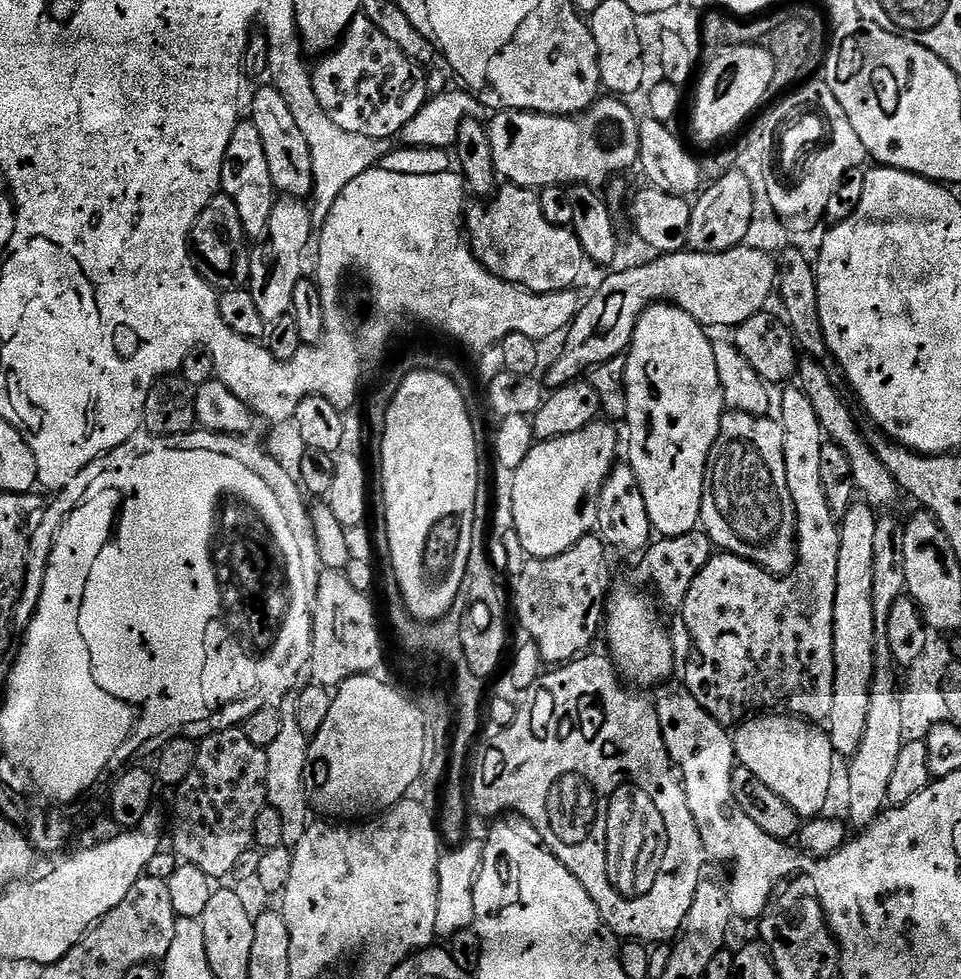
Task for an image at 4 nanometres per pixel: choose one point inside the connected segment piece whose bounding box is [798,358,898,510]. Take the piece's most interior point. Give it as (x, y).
(873, 483)

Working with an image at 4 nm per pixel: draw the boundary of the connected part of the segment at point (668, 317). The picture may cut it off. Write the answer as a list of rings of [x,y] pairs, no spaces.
[[[657,302],[640,315],[623,361],[624,396],[628,399],[626,462],[642,486],[646,514],[661,537],[698,528],[708,455],[726,411],[713,341],[707,335],[704,325],[690,318],[686,310]]]

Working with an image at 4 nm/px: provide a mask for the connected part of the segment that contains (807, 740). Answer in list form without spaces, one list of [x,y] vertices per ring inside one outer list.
[[[764,714],[743,721],[735,729],[734,743],[739,766],[750,770],[759,782],[765,783],[783,802],[788,803],[799,817],[813,818],[821,815],[826,794],[829,793],[830,772],[836,754],[823,727],[787,714]]]

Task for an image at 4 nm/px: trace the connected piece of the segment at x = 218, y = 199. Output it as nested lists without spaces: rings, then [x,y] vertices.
[[[217,194],[208,203],[206,210],[198,214],[192,227],[190,251],[198,274],[213,288],[227,290],[247,285],[250,274],[250,241],[242,226],[238,206],[234,206],[234,198]]]

